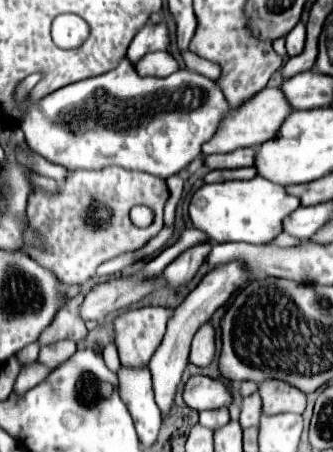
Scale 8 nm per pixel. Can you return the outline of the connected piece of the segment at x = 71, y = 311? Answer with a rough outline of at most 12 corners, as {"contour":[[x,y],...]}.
{"contour":[[83,295],[59,311],[55,323],[39,335],[41,347],[65,341],[79,343],[87,327],[79,319]]}

